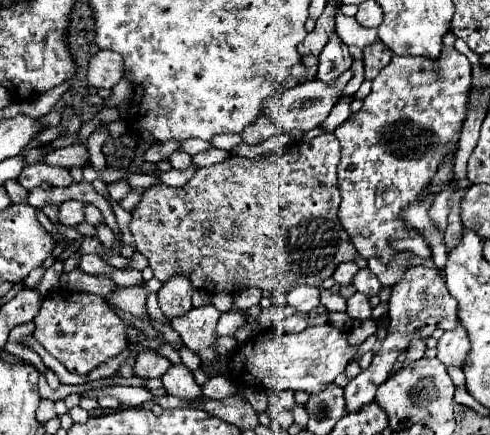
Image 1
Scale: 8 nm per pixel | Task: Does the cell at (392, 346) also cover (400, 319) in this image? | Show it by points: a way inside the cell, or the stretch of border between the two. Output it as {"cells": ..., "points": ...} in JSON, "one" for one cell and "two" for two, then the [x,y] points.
{"cells":"one","points":[[402,335]]}

